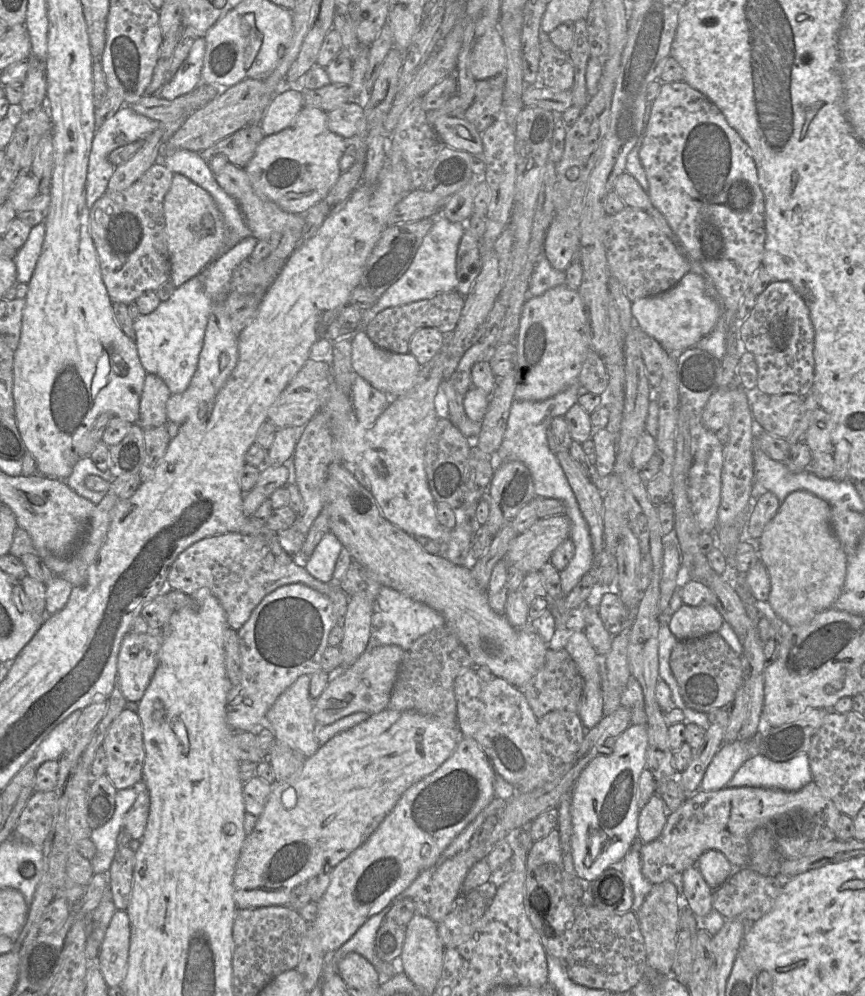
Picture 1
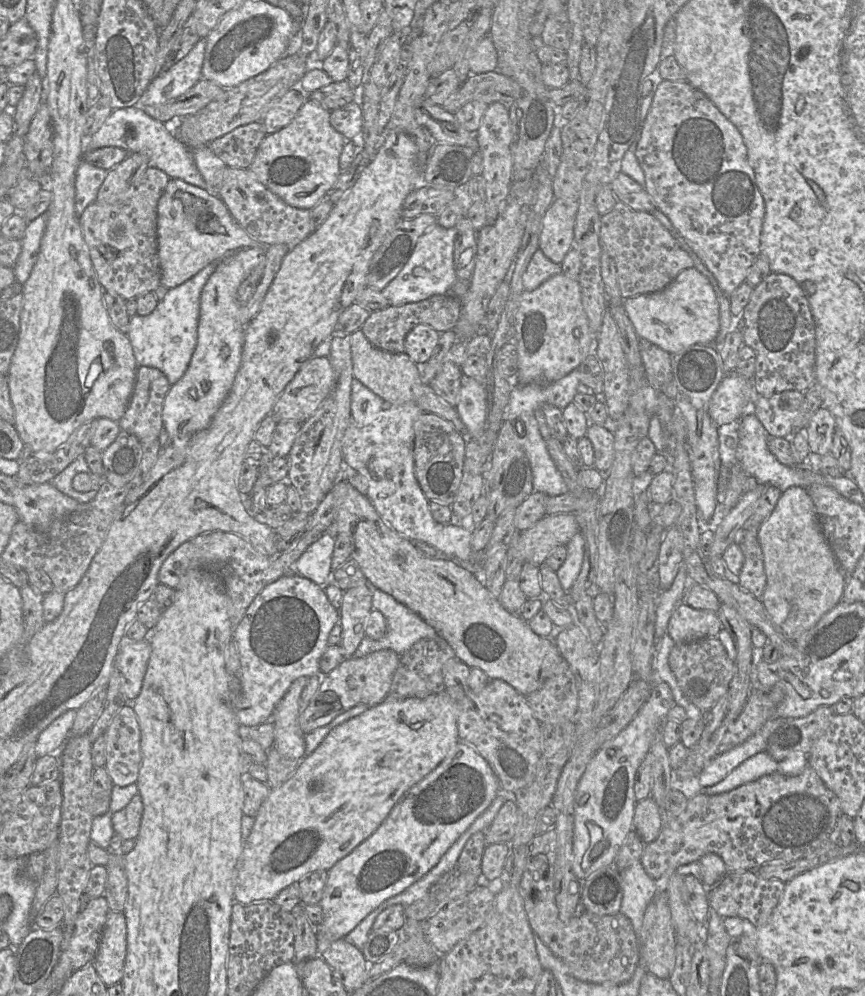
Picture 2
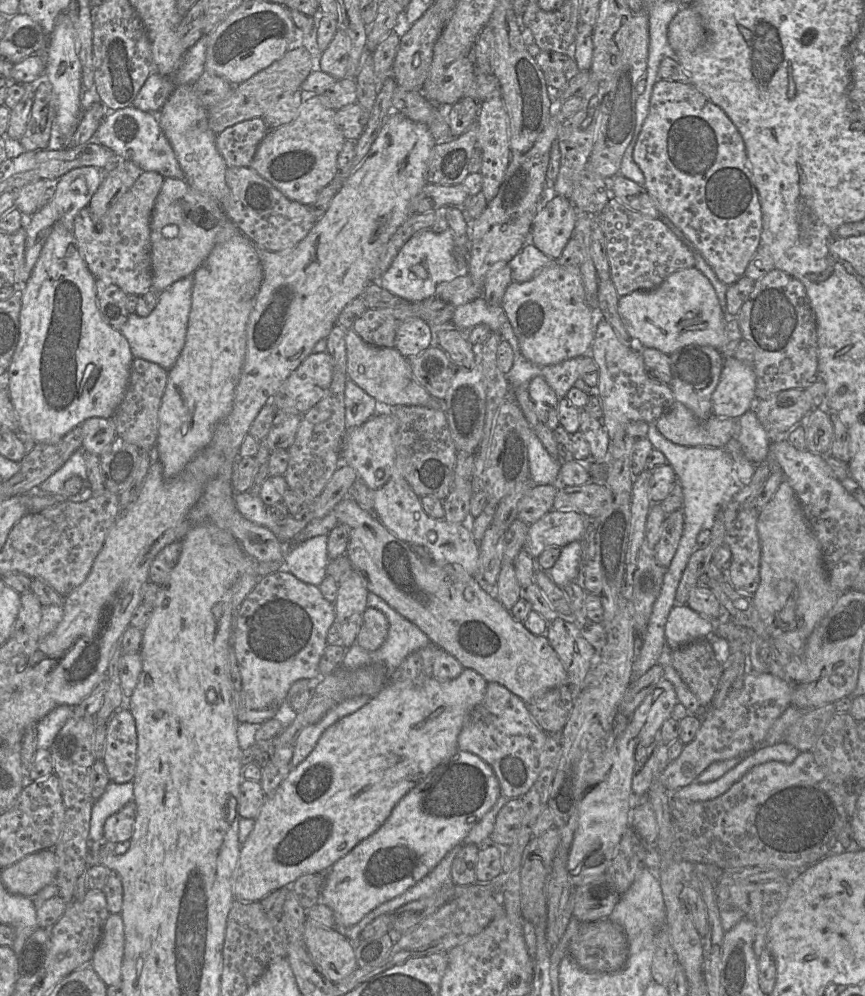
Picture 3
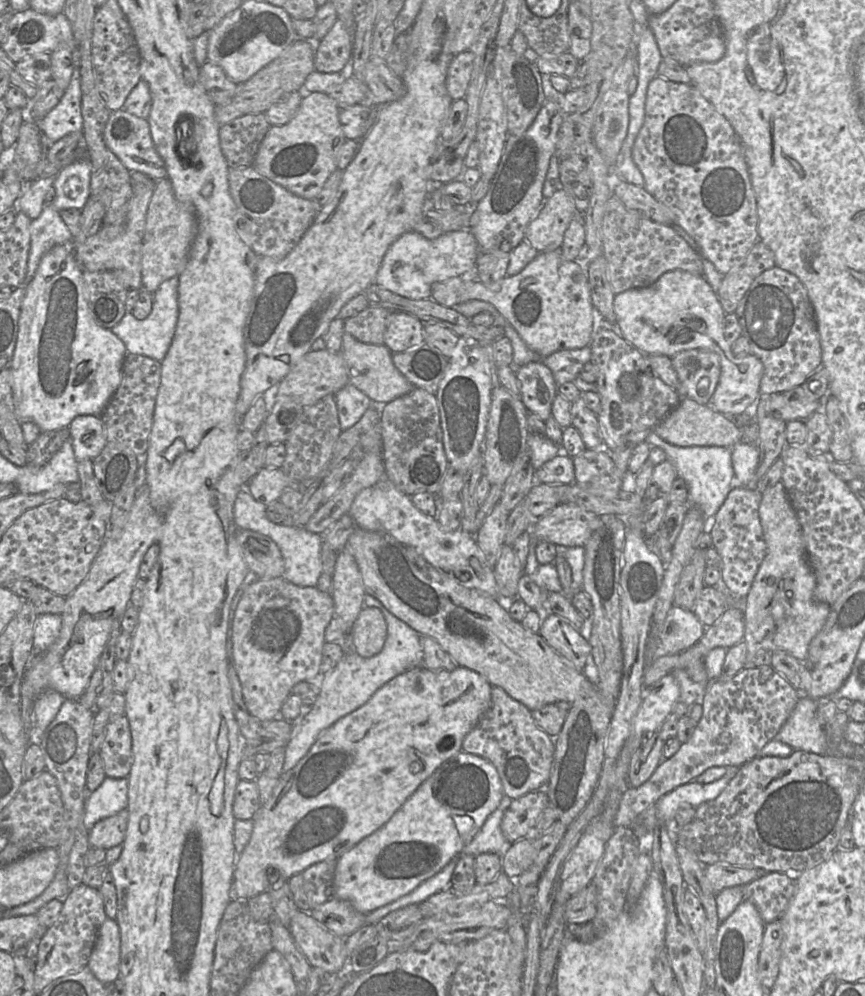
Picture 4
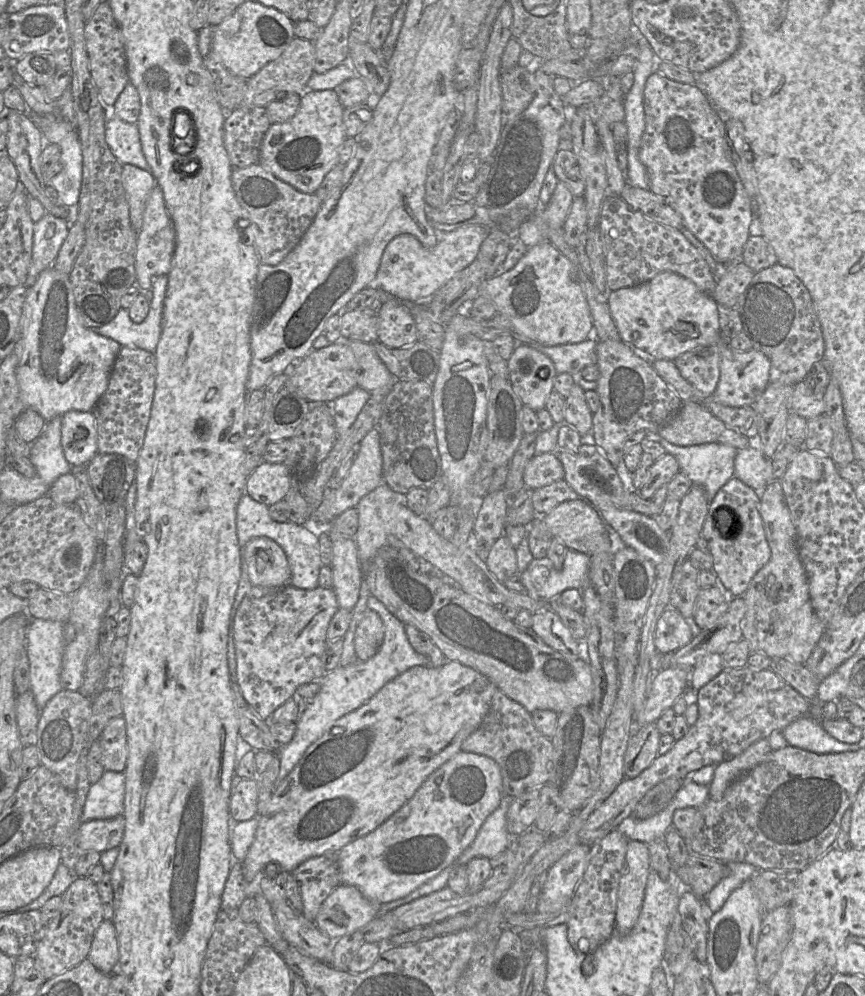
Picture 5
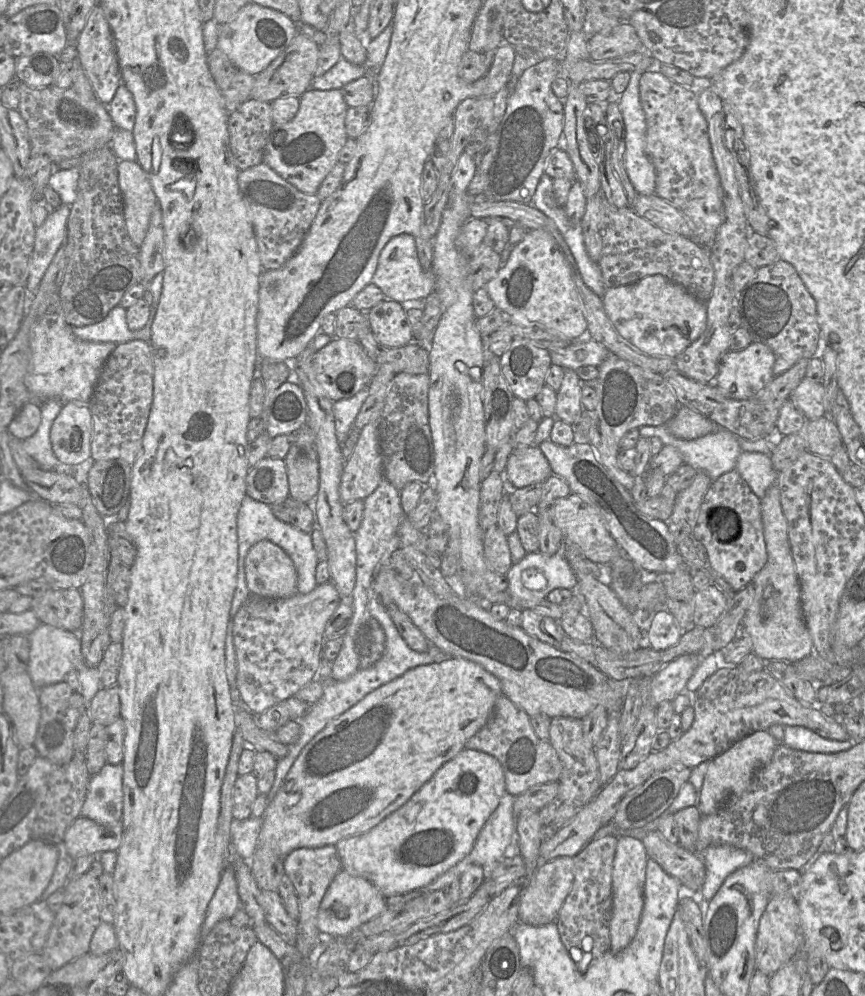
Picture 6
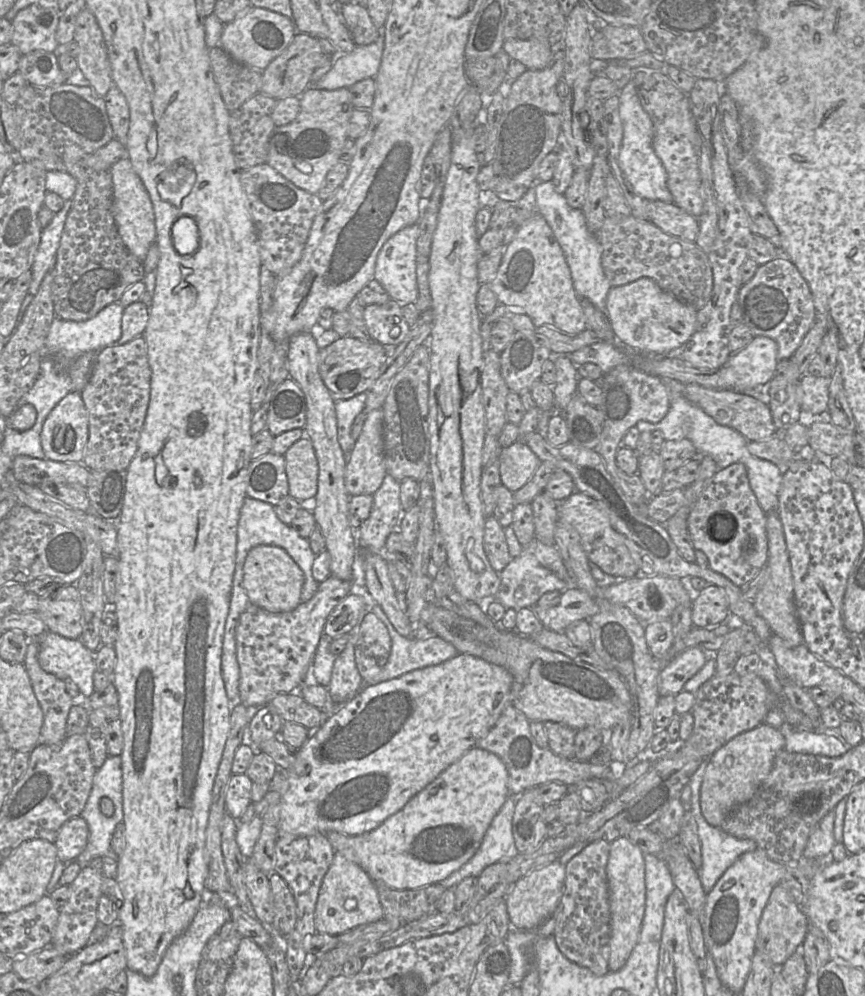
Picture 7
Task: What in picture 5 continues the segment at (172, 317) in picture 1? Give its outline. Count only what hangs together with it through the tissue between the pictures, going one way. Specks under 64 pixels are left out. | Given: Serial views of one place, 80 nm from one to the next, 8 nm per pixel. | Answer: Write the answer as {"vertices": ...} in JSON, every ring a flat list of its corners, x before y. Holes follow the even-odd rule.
{"vertices":[[158,276,152,283,153,300,142,323,134,323,128,310,121,308,107,324,95,329,104,337,111,338,122,347,139,348,154,353,162,332,164,299,168,277]]}

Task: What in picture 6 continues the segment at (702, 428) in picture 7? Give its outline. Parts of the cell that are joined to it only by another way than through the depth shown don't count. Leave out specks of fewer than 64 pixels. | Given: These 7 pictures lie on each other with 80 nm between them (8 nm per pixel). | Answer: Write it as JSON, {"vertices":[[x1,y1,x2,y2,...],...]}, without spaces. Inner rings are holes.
{"vertices":[[667,425,641,426,639,431,642,437,648,439,653,436,659,437,664,445,676,447,682,454,684,463,691,465,697,471,706,473,712,481,736,468,737,459,742,452,737,436,729,430,720,427,705,436,693,440,685,440,673,436,669,432]]}

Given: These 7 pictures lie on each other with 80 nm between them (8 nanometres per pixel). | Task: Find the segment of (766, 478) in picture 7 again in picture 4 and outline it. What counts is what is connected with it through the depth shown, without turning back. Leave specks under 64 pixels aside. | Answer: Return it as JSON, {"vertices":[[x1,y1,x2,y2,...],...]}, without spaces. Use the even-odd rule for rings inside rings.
{"vertices":[[738,442,730,449,732,467,737,482,743,487,756,489,756,470,760,459,758,445]]}

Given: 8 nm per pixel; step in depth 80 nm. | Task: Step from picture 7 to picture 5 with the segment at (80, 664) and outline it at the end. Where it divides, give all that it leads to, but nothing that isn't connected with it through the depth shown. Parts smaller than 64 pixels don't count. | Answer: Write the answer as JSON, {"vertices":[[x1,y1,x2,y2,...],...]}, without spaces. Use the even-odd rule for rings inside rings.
{"vertices":[[32,619,27,628,26,650,30,663,30,691,39,709,63,689,60,680,62,661,65,650,65,626,61,622]]}

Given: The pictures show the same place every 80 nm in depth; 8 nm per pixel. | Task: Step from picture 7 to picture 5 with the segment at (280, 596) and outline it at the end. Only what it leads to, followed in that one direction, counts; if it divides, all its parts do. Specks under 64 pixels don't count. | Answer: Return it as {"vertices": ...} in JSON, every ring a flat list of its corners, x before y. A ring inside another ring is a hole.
{"vertices":[[268,537,251,539,241,549,241,558,247,565,247,573,253,586,276,588,290,584,291,569,283,549]]}

